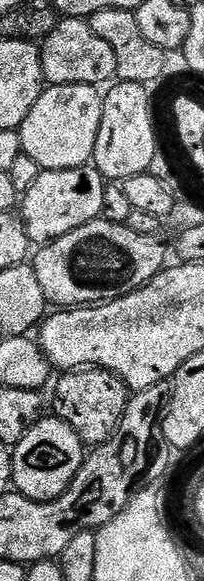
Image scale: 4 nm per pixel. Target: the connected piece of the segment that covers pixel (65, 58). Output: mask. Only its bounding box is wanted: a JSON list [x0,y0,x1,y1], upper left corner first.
[39,18,115,85]

